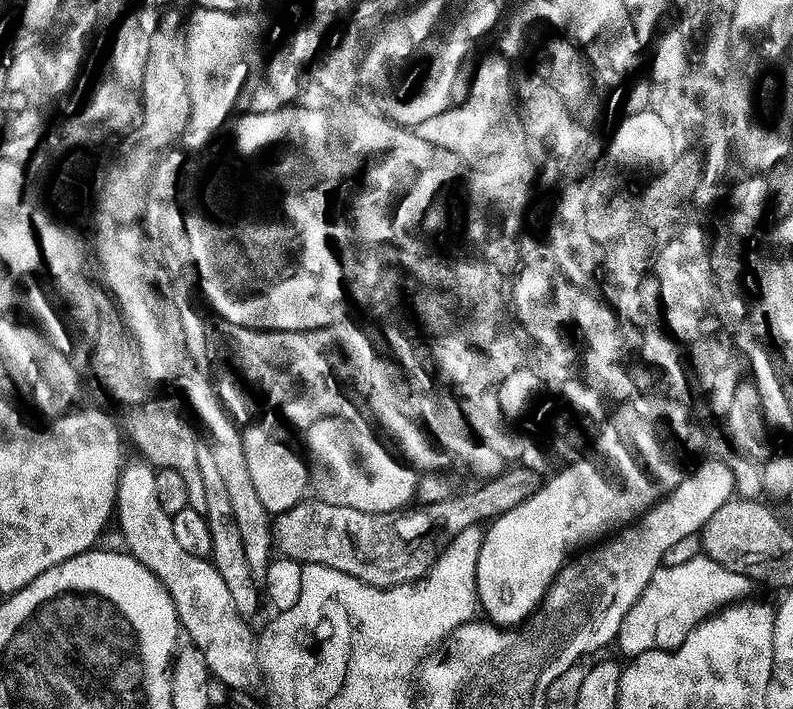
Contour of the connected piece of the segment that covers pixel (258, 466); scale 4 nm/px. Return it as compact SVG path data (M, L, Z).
M273 413L258 422L256 420L243 431L243 446L246 448L246 464L250 478L254 481L254 490L257 491L262 506L270 516L279 516L307 497L312 479L307 461L302 460L292 444L291 421L281 413Z

